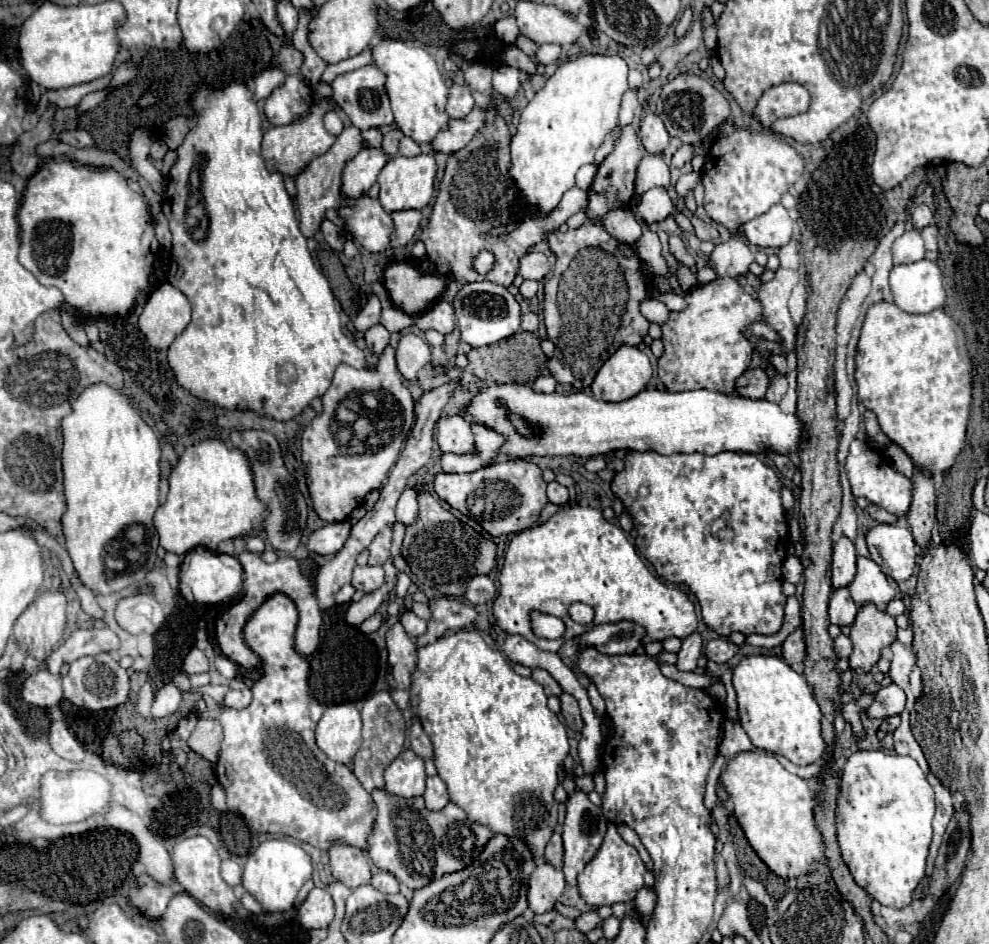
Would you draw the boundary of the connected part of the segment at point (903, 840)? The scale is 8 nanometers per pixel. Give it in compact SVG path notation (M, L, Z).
M857 750L847 758L837 796L837 840L851 876L879 904L891 908L911 904L913 892L925 876L925 860L933 836L933 814L933 788L913 758L885 750Z

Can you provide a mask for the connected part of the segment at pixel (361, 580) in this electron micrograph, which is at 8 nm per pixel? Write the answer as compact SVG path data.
M355 566L353 568L353 578L351 578L351 584L369 594L369 592L375 592L377 588L381 588L381 584L385 582L385 572L383 572L383 566Z

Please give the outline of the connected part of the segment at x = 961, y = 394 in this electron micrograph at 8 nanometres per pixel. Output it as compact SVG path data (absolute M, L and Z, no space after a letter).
M877 302L867 310L855 362L859 402L863 402L863 406L877 416L877 422L887 438L899 444L921 472L929 472L933 478L945 476L961 450L967 446L965 432L971 408L973 364L967 356L963 328L941 308L915 316L899 310L895 304Z

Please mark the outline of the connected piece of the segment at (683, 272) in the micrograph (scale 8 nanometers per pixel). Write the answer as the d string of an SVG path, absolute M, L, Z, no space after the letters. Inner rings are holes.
M681 266L681 268L679 268L677 278L679 278L681 288L685 288L685 292L693 290L693 288L699 284L699 282L697 282L697 278L695 278L695 274L693 274L693 272L691 272L687 266Z

